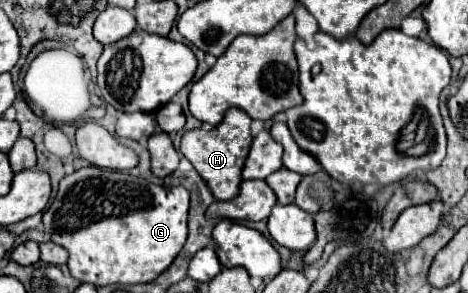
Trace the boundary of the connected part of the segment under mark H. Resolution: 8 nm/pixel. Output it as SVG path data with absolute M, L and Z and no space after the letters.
M238 107L228 109L226 117L220 125L214 129L192 129L186 131L180 141L182 155L194 165L194 169L202 175L202 179L208 183L212 195L216 199L234 199L238 195L240 183L242 183L242 167L248 157L248 149L252 145L252 133L250 133L252 119Z

